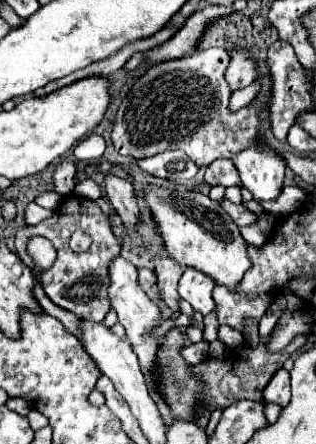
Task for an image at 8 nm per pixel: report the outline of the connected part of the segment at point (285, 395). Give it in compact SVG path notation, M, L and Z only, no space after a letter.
M279 369L273 379L269 381L269 385L265 387L265 401L267 403L275 403L279 407L285 407L291 399L291 391L289 391L289 373L285 369Z

